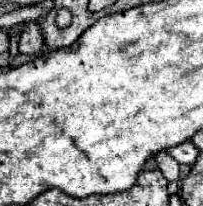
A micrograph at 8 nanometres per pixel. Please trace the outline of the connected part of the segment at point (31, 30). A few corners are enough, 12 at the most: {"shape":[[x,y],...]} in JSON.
{"shape":[[26,22],[18,50],[36,54],[44,44],[42,28]]}

